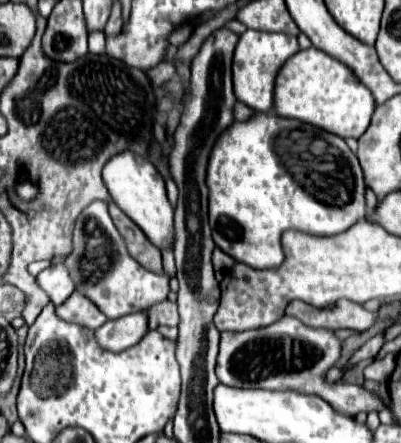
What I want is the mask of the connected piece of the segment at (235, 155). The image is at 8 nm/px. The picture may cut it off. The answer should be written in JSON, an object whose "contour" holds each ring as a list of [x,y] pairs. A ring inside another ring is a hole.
{"contour":[[[272,112],[268,114],[254,114],[250,120],[246,122],[232,122],[230,130],[224,130],[220,142],[216,142],[216,146],[212,148],[212,158],[208,160],[208,210],[210,210],[210,226],[212,226],[212,238],[216,242],[216,246],[226,252],[228,256],[232,256],[236,262],[248,264],[252,268],[276,268],[282,264],[284,254],[282,254],[282,246],[280,246],[280,236],[286,230],[300,230],[306,234],[318,234],[318,236],[328,236],[328,234],[340,234],[344,230],[348,230],[356,220],[366,216],[366,200],[364,200],[364,192],[366,192],[366,184],[362,178],[362,170],[358,164],[356,154],[346,146],[346,142],[336,136],[330,134],[322,128],[316,128],[312,124],[300,122],[300,120],[290,120],[290,118],[282,118],[276,116]]]}

